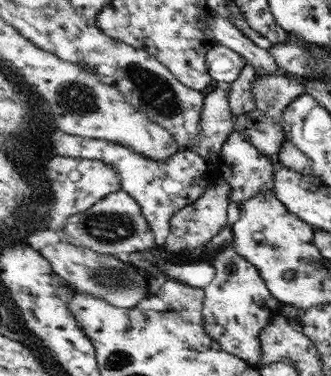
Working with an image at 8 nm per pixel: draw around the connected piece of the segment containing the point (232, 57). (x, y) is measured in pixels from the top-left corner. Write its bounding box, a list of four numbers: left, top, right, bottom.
[206,45,247,84]

